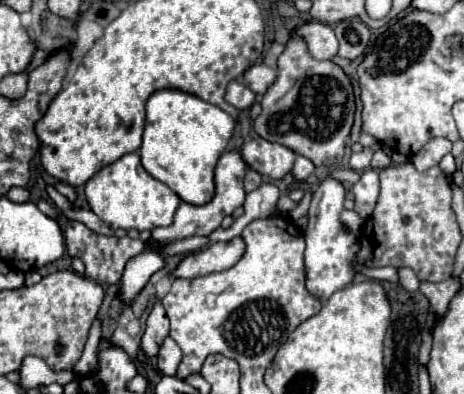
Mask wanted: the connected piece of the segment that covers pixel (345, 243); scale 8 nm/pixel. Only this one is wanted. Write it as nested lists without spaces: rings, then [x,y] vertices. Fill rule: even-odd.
[[[326,176],[314,192],[310,212],[308,212],[308,228],[306,228],[306,286],[318,296],[322,302],[330,298],[336,290],[348,286],[354,278],[352,262],[358,252],[358,238],[340,222],[340,212],[344,208],[344,186],[340,180]]]

